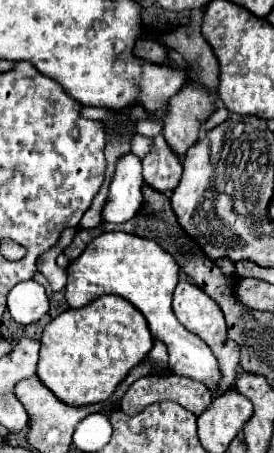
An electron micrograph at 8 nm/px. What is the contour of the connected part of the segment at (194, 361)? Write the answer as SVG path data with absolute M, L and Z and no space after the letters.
M102 233L92 239L84 253L68 265L66 301L70 309L88 305L100 295L120 295L130 301L148 321L150 333L156 341L162 341L168 349L168 365L172 373L184 375L204 383L212 393L216 393L216 383L220 381L218 363L206 343L198 335L186 331L172 311L172 295L178 285L178 265L156 241L142 239L130 233Z

